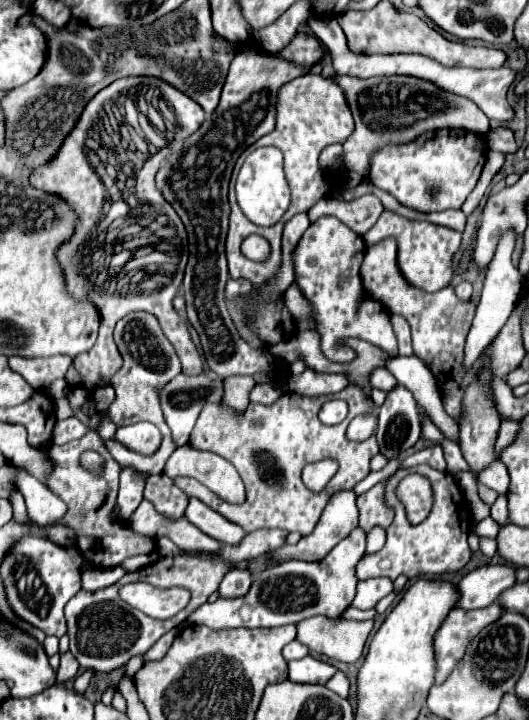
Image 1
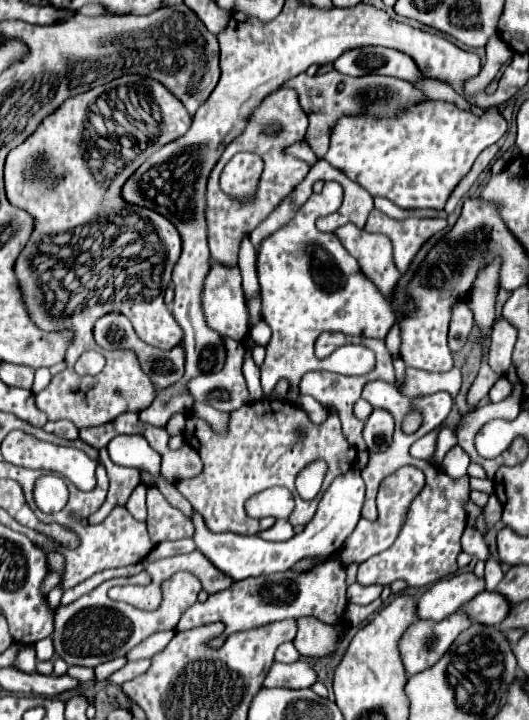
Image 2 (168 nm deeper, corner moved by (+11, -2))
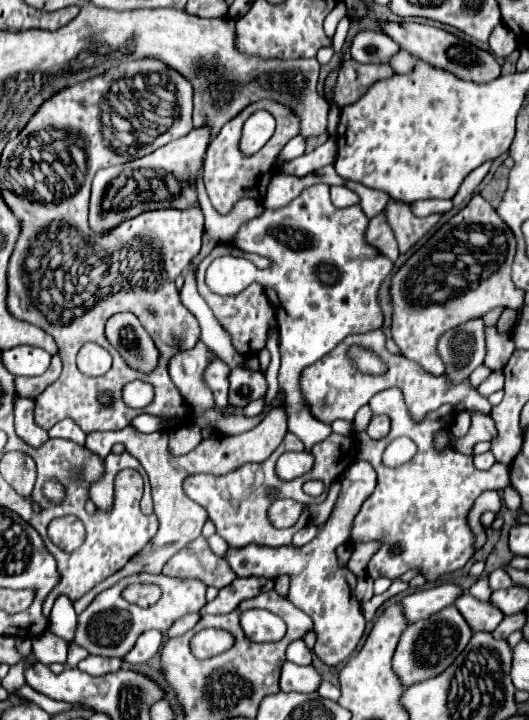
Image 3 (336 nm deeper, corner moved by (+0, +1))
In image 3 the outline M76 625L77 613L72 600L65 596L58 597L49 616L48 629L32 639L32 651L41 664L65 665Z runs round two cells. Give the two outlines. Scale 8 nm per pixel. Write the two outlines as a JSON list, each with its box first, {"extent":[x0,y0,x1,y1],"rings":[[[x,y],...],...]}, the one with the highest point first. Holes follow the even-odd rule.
[{"extent":[48,596,77,643],"rings":[[[61,596],[54,601],[50,616],[48,629],[50,632],[60,636],[71,643],[77,625],[77,613],[70,598]]]},{"extent":[32,630,69,666],"rings":[[[46,630],[38,638],[32,639],[32,651],[41,664],[49,666],[60,663],[65,665],[69,643],[60,636]]]}]

